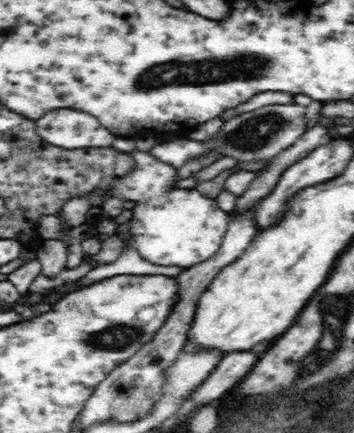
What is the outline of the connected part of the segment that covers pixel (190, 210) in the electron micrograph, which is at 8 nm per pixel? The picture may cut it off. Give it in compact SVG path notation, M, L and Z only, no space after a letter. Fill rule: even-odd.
M136 148L131 152L134 160L142 164L142 168L136 166L138 172L128 174L121 180L115 180L115 190L111 195L122 200L134 202L132 218L130 218L129 236L138 249L144 260L158 266L180 266L190 268L208 260L221 247L224 235L226 234L230 220L228 213L218 208L215 199L209 199L198 190L176 188L176 170L170 168L170 164L162 164L150 152L138 151Z

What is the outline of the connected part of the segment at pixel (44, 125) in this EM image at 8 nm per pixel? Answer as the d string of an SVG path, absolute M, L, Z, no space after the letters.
M57 108L56 111L50 111L48 116L37 118L36 124L38 134L44 141L65 149L110 147L118 137L104 128L104 125L94 116L86 112L74 112L71 108Z

